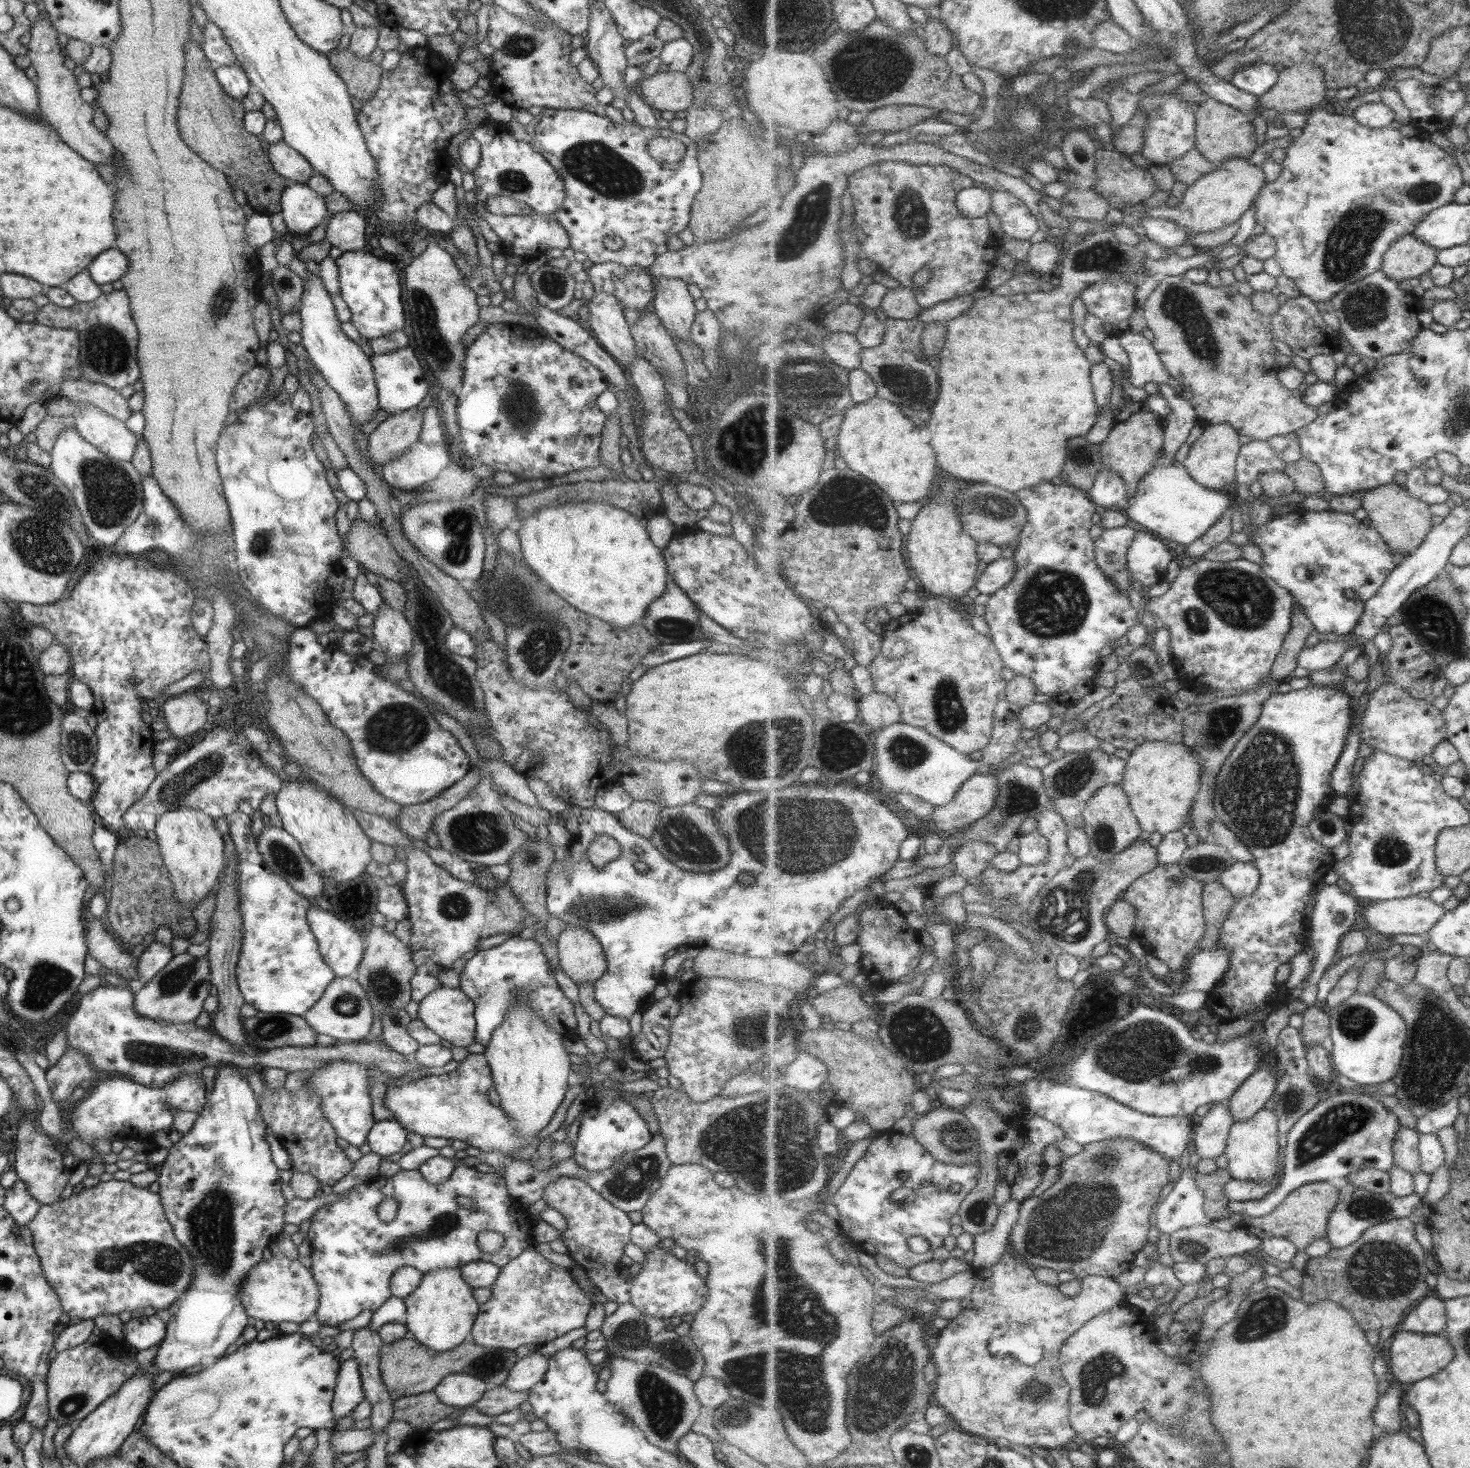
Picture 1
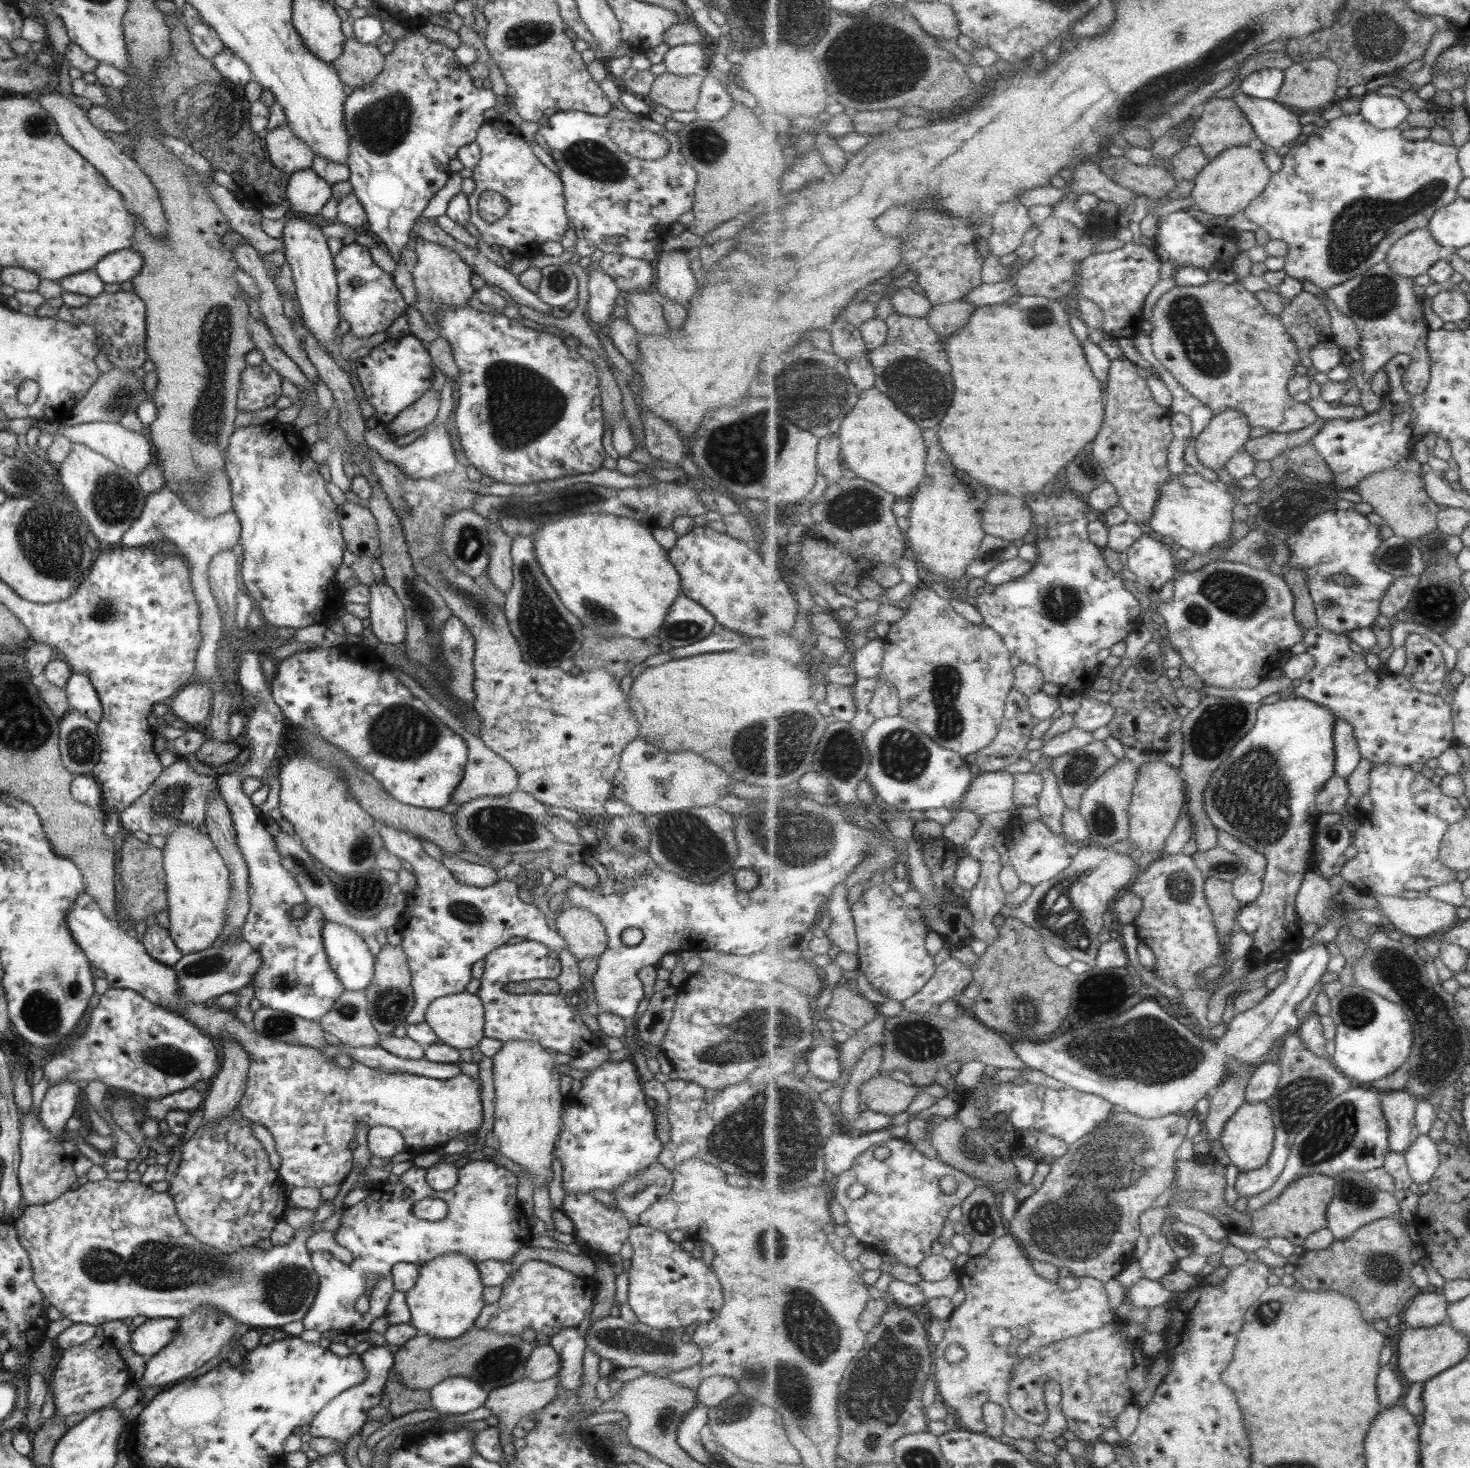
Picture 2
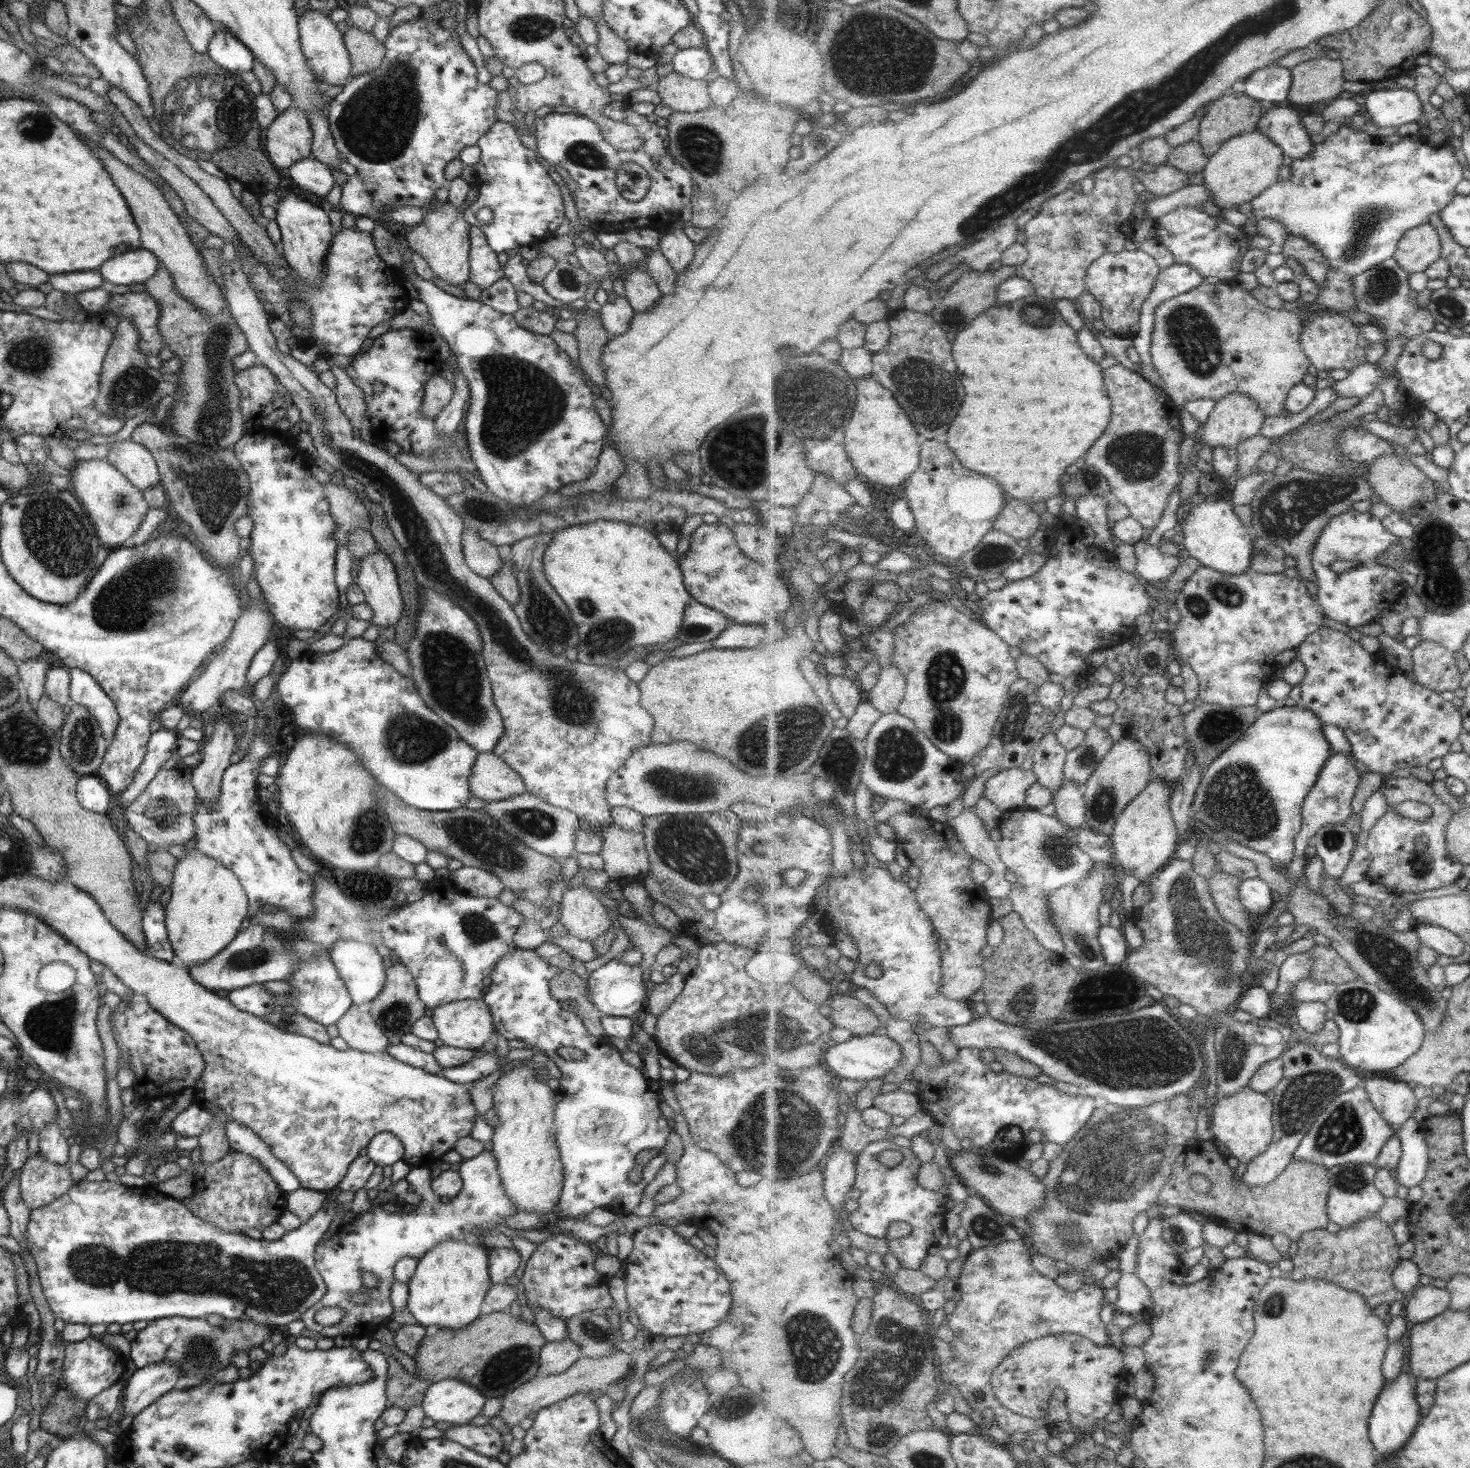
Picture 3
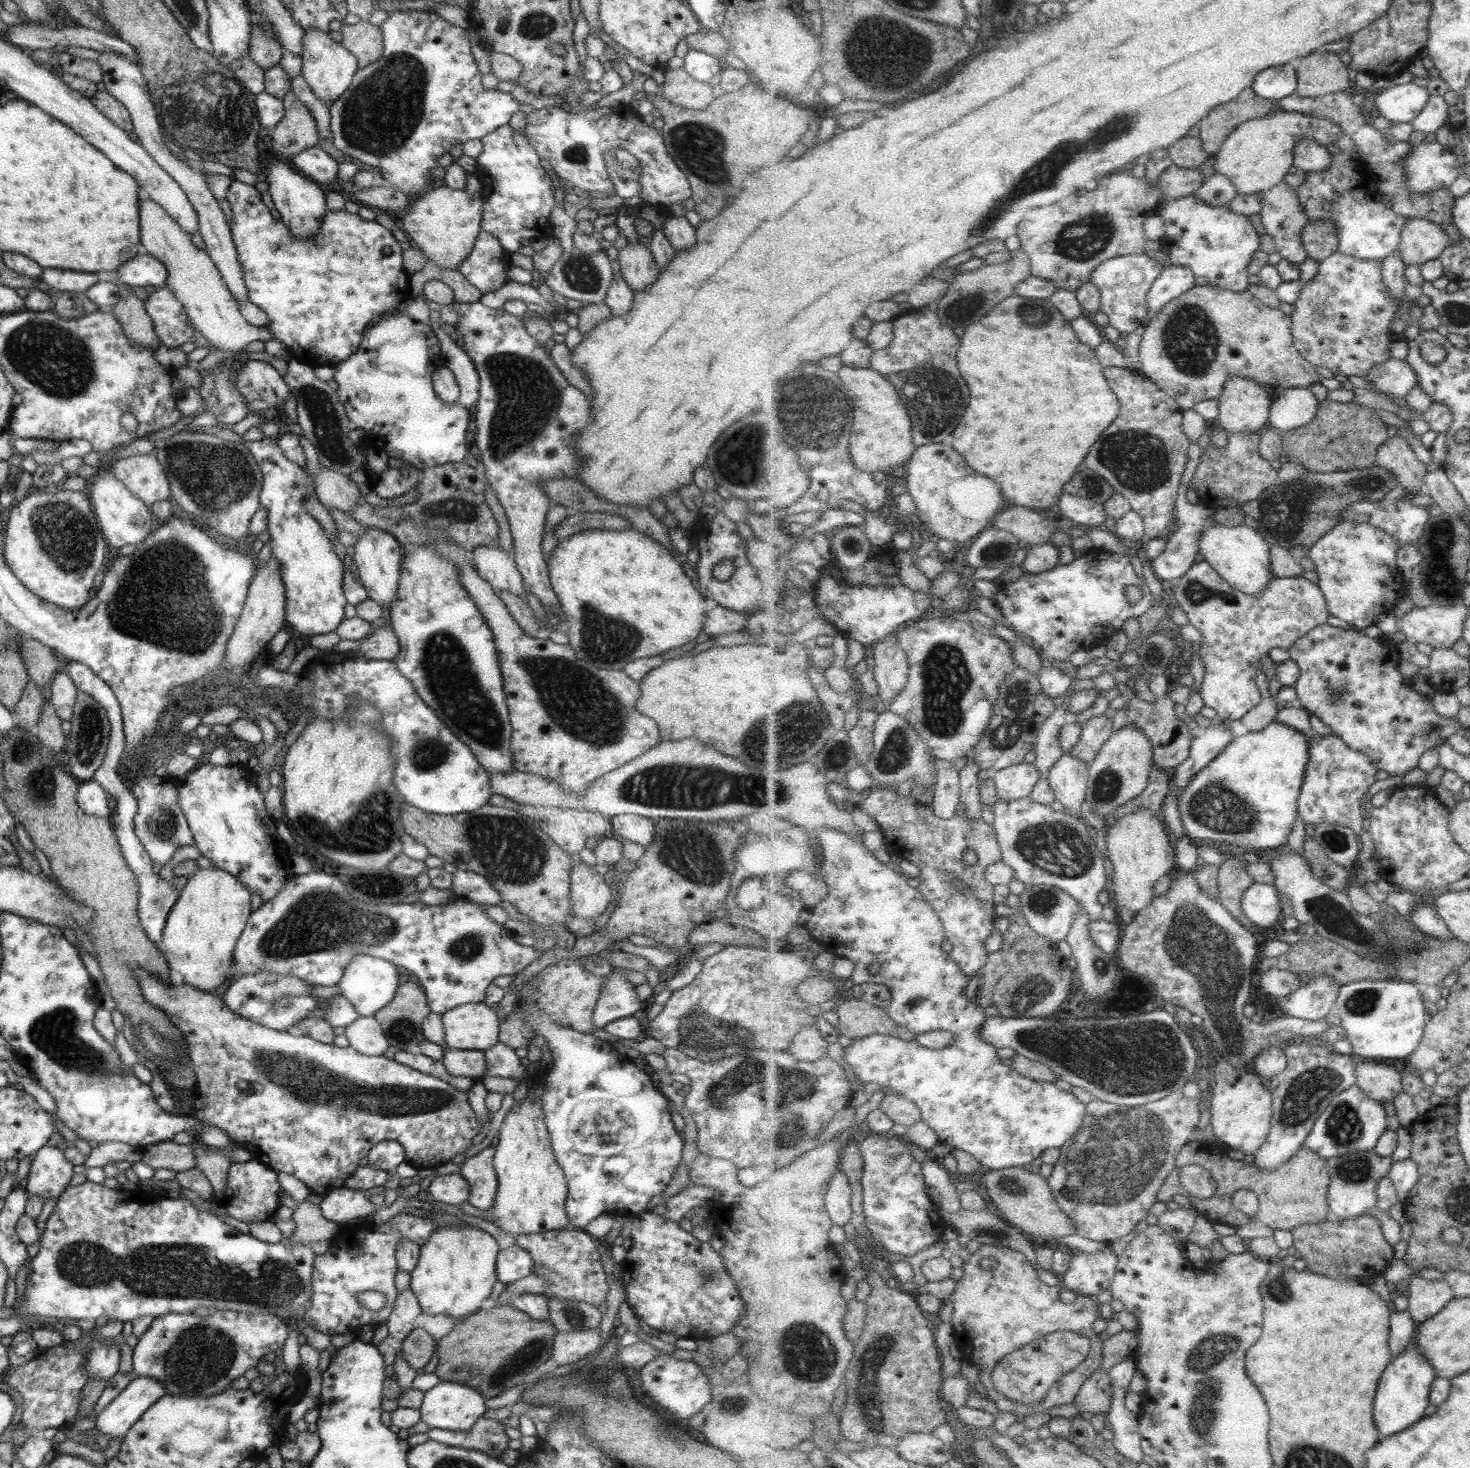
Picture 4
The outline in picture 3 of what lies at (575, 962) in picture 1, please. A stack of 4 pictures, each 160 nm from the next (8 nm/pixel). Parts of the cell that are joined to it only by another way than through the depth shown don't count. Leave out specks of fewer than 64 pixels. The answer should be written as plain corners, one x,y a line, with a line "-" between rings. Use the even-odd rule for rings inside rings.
579,885
567,888
562,894
558,921
565,928
566,934
591,943
593,939
607,933
612,925
605,912
606,908
597,899
599,893

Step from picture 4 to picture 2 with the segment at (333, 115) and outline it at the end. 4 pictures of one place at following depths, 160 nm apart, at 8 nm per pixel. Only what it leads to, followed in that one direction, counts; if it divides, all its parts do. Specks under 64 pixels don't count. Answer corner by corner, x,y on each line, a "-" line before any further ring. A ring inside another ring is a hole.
411,32
394,41
393,50
389,54
384,55
383,68
372,82
365,86
355,87
351,94
346,96
343,103
342,113
344,114
345,128
350,136
349,152
346,160
346,166
349,170
348,182
352,187
353,195
357,197
357,201
361,204
366,215
364,230
377,237
377,242
384,246
384,250
389,253
395,263
399,253
401,253
403,248
406,248
406,244
409,242
409,232
411,232
412,226
420,218
429,200
446,184
447,178
451,174
447,163
451,158
456,158
458,148
474,140
478,126
481,126
481,123
485,120
485,111
493,108
495,104
496,96
493,94
493,91
491,89
477,89
473,86
472,81
469,73
466,71
466,67
461,65
455,58
455,55
453,55
453,50
442,43
426,39
419,32
-
467,305
457,307
457,309
445,309
445,311
437,313
435,320
438,321
436,324
438,336
444,338
451,345
452,355
458,368
458,384
454,389
458,393
458,397
456,398
457,404
453,409
453,416
461,448
471,466
474,466
481,474
493,478
494,482
517,485
541,481
552,482
555,478
587,474
587,472
593,472
602,467
603,459
607,457
601,446
604,418
600,408
598,374
589,361
584,360
576,350
567,347
560,337
522,326
521,323
511,320
503,314
483,313

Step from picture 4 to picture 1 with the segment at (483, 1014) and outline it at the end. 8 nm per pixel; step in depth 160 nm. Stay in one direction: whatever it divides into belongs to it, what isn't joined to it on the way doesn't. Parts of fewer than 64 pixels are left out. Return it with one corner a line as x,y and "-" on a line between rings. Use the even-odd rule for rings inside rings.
434,988
417,1006
416,1018
451,1046
466,1047
473,1042
474,1006
458,988

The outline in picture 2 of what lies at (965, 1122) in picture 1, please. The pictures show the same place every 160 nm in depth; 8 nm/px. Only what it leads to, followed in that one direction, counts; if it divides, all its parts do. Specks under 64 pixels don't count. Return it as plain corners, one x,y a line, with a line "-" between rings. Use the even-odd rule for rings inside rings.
950,1116
942,1120
938,1120
937,1126
933,1128
933,1132
930,1134
931,1145
936,1149
938,1159
943,1163
946,1163
953,1168
957,1168
969,1174
971,1178
974,1178
976,1183
983,1185
989,1185
991,1190
996,1195
1002,1196
1011,1190
1017,1198
1017,1202
1025,1202
1029,1196
1036,1194
1036,1188
1029,1184
1022,1184
1019,1182
1019,1176
1017,1176
1017,1168
1013,1162
1003,1162
999,1156
997,1156
995,1150
990,1144
990,1136
984,1130
969,1130
967,1126
963,1126
963,1122
957,1119
957,1117

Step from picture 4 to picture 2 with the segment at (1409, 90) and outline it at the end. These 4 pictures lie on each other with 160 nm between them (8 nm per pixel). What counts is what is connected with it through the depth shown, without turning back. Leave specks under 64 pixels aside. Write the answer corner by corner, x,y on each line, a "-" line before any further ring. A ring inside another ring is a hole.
1368,92
1360,101
1360,113
1373,126
1389,130
1408,120
1410,108
1400,97

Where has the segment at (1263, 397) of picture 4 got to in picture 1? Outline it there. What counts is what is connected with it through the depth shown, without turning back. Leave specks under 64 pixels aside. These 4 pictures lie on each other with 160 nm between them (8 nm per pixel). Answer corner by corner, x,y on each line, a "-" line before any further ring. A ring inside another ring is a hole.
1228,422
1219,425
1205,426
1203,433
1191,445
1190,453
1183,462
1192,477
1203,486
1221,491
1231,491
1236,484
1236,462
1243,446
1241,434

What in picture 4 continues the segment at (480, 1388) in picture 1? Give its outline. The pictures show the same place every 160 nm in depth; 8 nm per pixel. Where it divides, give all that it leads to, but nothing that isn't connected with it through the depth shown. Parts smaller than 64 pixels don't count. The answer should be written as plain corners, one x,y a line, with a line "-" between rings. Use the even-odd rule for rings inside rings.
439,1381
433,1388
422,1392
422,1403
419,1413
421,1422
425,1422
430,1428
439,1430
464,1431
482,1417
487,1410
483,1402
485,1398
475,1389
469,1388
459,1382

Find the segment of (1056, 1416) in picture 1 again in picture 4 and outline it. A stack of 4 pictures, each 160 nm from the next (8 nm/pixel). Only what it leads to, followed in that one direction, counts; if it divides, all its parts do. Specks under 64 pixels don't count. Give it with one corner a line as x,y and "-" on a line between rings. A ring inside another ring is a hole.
996,1244
981,1245
963,1268
964,1275
958,1281
957,1289
948,1299
948,1303
953,1308
951,1322
956,1334
953,1341
963,1354
963,1359
975,1364
980,1371
978,1378
988,1391
988,1396
996,1402
998,1410
1007,1410
1014,1413
1015,1416
1026,1417
1041,1414
1041,1412
1047,1413
1055,1406
1074,1402
1083,1383
1090,1374
1095,1372
1095,1369
1102,1366
1104,1361
1105,1340
1102,1340
1099,1333
1093,1330
1095,1320
1100,1317
1098,1301
1091,1295
1077,1295
1072,1303
1063,1303
1059,1298
1061,1286
1043,1284
1039,1274
1027,1260
1027,1256
1013,1250
1013,1247
997,1246
-
988,1256
995,1258
996,1268
993,1270
979,1268
979,1262
-
1060,1330
1072,1330
1090,1338
1092,1352
1088,1356
1087,1362
1082,1363
1075,1372
1069,1372
1061,1377
1049,1390
1048,1396
1035,1405
1015,1402
997,1390
991,1374
1002,1358
1030,1342

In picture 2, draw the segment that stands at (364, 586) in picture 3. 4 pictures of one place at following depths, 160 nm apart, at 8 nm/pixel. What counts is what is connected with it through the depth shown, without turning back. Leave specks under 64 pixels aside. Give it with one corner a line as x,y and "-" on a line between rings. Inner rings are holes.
384,582
367,586
370,596
368,615
370,629
380,643
397,645
406,635
403,605

